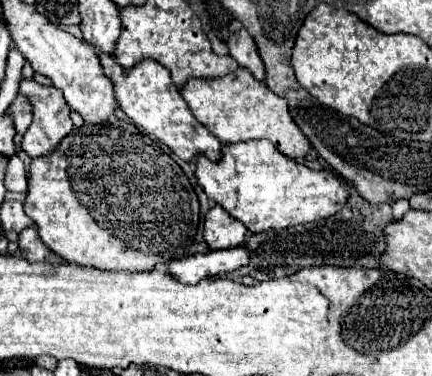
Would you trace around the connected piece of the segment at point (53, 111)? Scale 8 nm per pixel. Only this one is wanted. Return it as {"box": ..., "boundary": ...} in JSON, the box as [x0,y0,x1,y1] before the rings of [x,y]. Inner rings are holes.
{"box":[19,79,73,157],"boundary":[[[23,79],[19,93],[27,95],[31,99],[31,105],[33,105],[33,123],[29,125],[29,129],[23,135],[23,143],[21,143],[23,151],[29,157],[41,157],[45,153],[51,153],[59,145],[59,141],[65,135],[69,135],[71,129],[73,129],[73,121],[69,117],[71,109],[65,103],[63,93],[59,89],[55,89],[55,87],[43,87],[43,85],[35,83],[33,79]]]}

